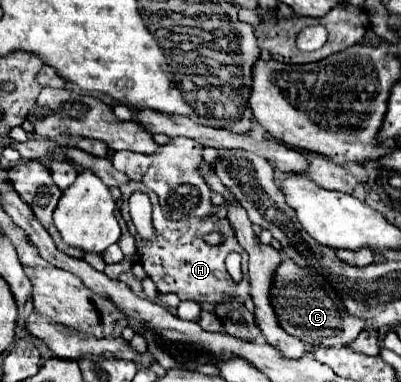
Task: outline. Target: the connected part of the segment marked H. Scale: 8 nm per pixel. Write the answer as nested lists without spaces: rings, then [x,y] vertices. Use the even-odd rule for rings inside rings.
[[[186,217],[182,221],[158,221],[158,235],[154,239],[136,239],[136,245],[138,245],[138,251],[142,255],[142,265],[144,265],[144,271],[148,273],[148,277],[156,283],[158,291],[160,293],[176,293],[182,301],[198,301],[198,303],[220,303],[220,301],[228,301],[230,297],[234,297],[236,301],[246,301],[250,299],[250,279],[248,279],[248,257],[244,253],[244,249],[240,247],[234,231],[230,229],[230,221],[228,219],[220,219],[220,217],[208,217],[208,219],[194,219],[194,217]],[[210,231],[220,231],[224,235],[224,243],[218,245],[218,247],[212,247],[212,245],[206,245],[204,243],[204,233],[210,233]],[[228,253],[240,253],[242,255],[242,281],[236,283],[228,271],[226,271],[226,265],[224,265],[224,259],[228,257]]]

